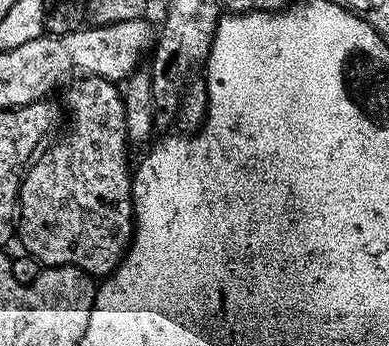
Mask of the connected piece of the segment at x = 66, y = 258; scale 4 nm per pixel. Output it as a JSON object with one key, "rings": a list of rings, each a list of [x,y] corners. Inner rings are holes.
{"rings":[[[77,78],[69,83],[67,83],[66,89],[63,91],[64,94],[64,102],[63,105],[66,107],[68,105],[68,110],[70,113],[72,113],[72,131],[69,132],[68,135],[65,136],[64,139],[61,140],[61,142],[56,142],[52,146],[52,150],[48,150],[45,152],[44,155],[41,153],[39,157],[35,159],[27,167],[26,173],[21,177],[20,180],[20,201],[18,203],[18,242],[20,238],[20,242],[22,245],[23,253],[32,255],[33,258],[36,259],[37,262],[43,264],[45,267],[53,267],[53,266],[77,266],[78,269],[82,269],[85,271],[85,273],[92,276],[93,279],[96,280],[103,280],[111,274],[114,273],[114,271],[118,268],[118,264],[121,260],[124,258],[124,254],[127,253],[129,246],[132,244],[132,227],[134,225],[134,219],[132,217],[132,175],[133,171],[130,169],[128,170],[128,149],[130,149],[130,143],[128,141],[128,133],[126,132],[126,108],[124,107],[124,95],[122,93],[121,87],[117,85],[117,83],[110,82],[106,80],[105,78]]]}

